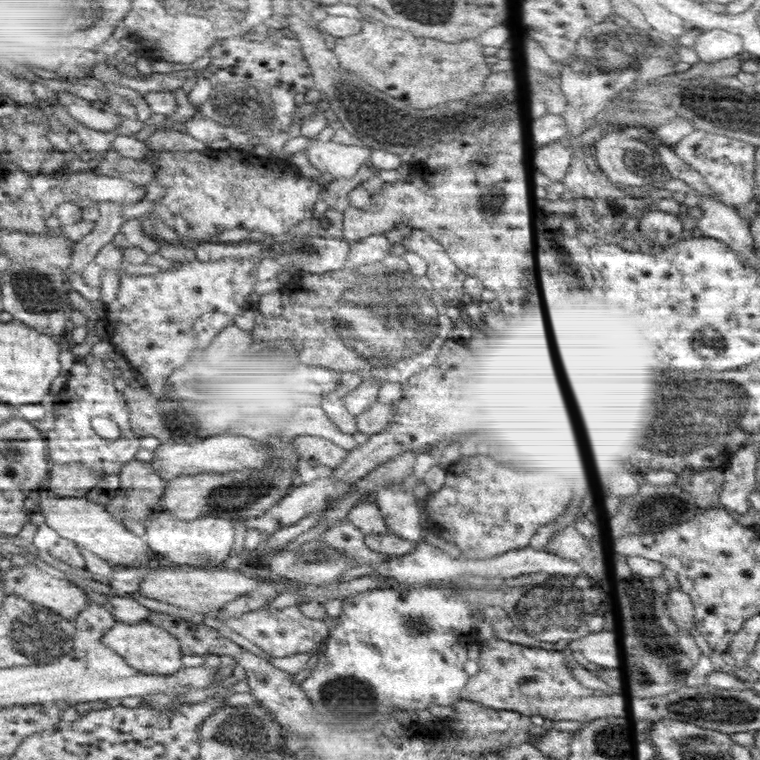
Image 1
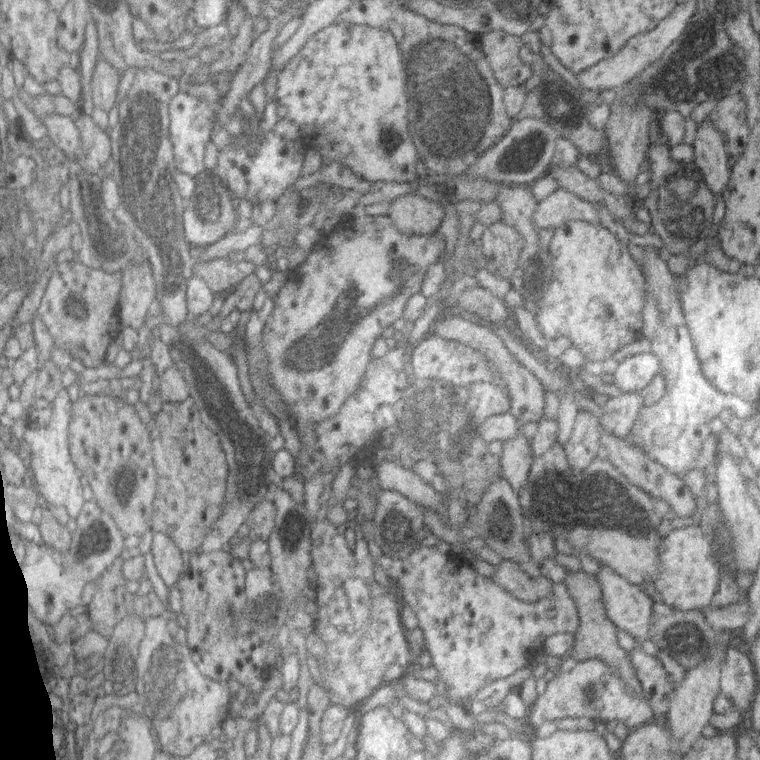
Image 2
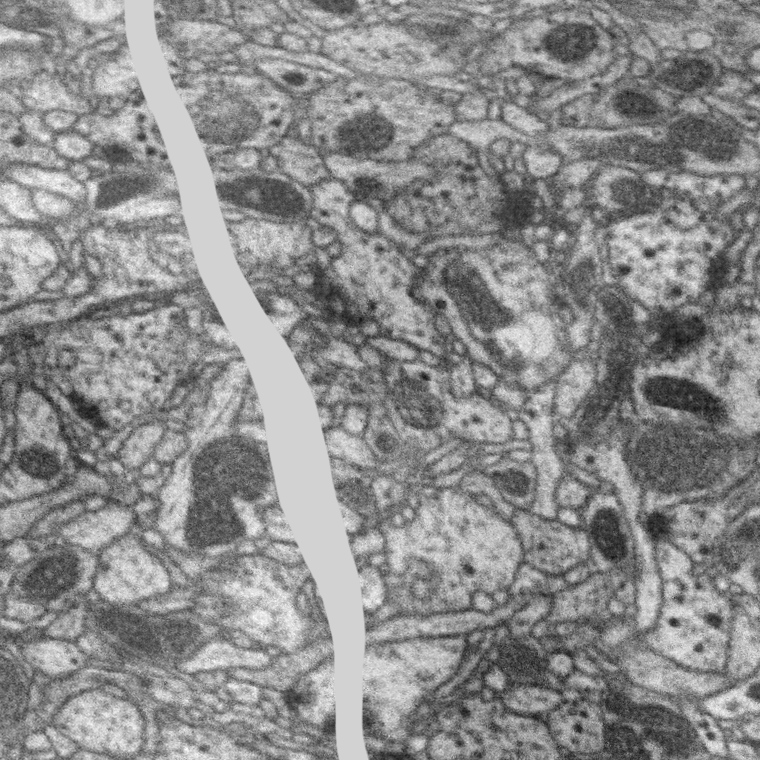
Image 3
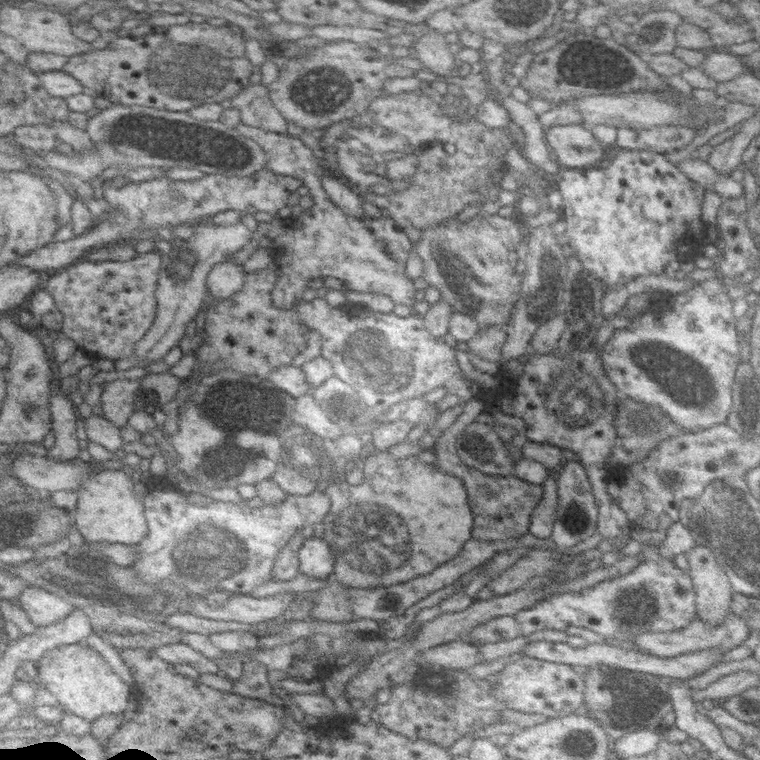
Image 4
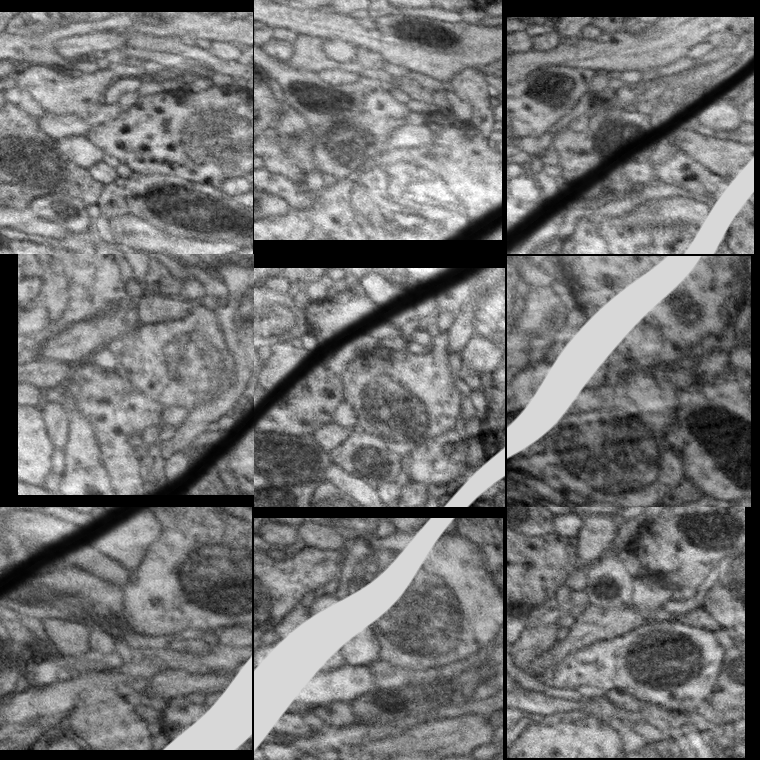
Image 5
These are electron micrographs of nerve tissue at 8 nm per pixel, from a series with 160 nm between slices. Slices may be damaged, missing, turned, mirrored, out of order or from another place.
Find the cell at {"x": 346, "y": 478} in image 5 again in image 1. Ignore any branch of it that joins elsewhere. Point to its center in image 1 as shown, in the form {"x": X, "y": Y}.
{"x": 308, "y": 380}

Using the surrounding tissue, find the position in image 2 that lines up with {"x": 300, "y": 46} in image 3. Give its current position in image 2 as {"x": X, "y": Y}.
{"x": 137, "y": 563}

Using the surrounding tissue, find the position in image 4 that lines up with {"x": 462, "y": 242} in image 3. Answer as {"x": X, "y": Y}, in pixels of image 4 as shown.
{"x": 432, "y": 199}

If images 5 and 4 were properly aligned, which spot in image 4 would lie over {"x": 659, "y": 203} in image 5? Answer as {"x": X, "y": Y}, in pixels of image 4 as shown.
{"x": 649, "y": 157}

